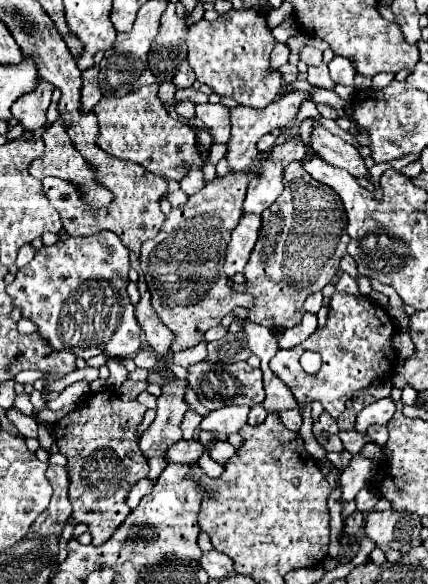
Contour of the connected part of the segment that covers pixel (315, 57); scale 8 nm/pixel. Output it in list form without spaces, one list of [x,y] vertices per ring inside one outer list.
[[[306,46],[306,48],[300,52],[300,60],[306,62],[308,66],[320,66],[320,64],[322,64],[322,52],[316,50],[316,48]]]

